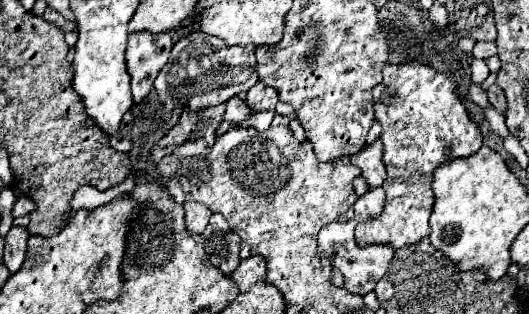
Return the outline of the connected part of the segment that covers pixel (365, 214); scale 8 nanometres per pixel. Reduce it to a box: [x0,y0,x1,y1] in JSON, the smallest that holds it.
[318,187,394,295]

